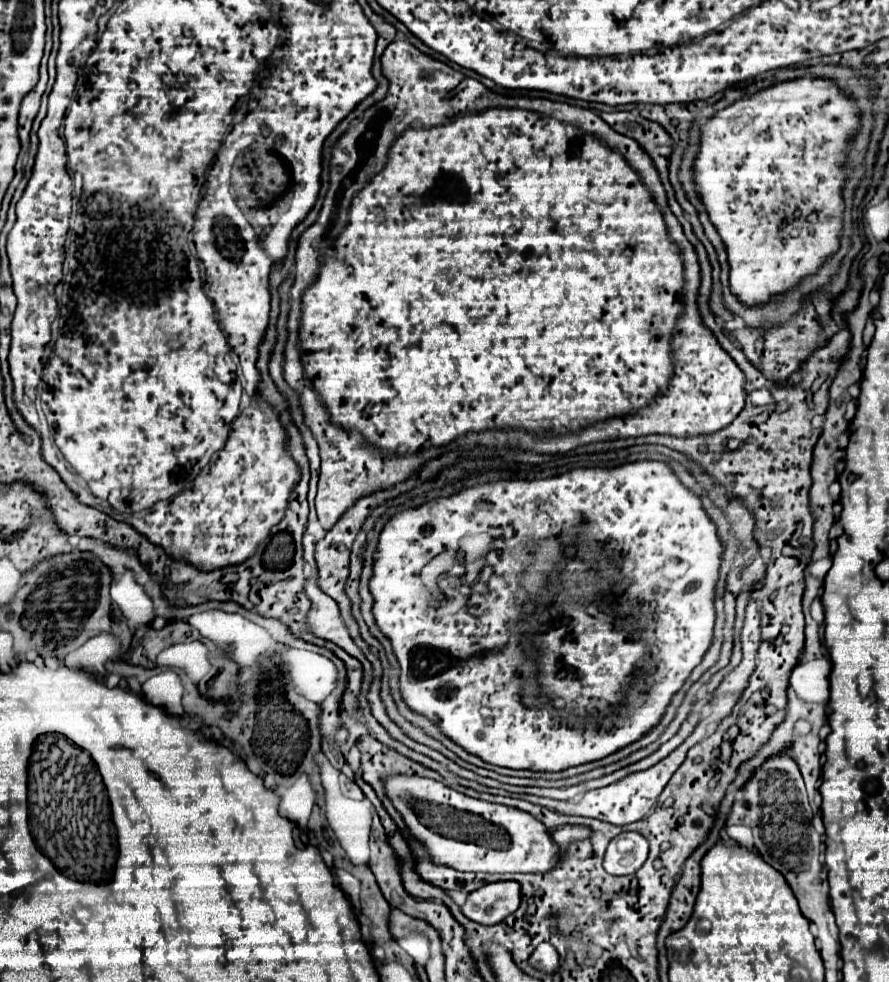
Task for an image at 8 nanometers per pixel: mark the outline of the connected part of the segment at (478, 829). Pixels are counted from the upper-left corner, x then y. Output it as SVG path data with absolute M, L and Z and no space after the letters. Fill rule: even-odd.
M386 776L384 788L388 800L404 818L408 832L426 846L430 860L438 866L450 866L460 872L470 866L470 872L544 874L560 862L562 852L552 840L552 832L528 812L464 796L442 782L420 776ZM414 810L426 812L432 826L424 824Z

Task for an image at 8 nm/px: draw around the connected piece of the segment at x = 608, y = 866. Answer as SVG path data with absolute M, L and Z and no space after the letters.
M622 832L620 836L616 836L608 848L606 848L606 856L604 856L604 870L612 876L626 876L626 874L634 874L638 870L638 864L646 862L648 858L648 840L638 834L638 832Z

